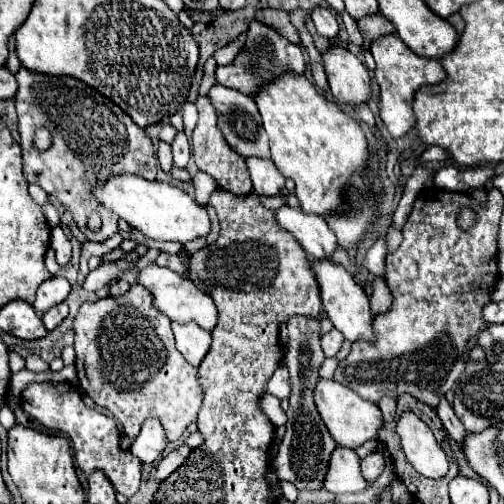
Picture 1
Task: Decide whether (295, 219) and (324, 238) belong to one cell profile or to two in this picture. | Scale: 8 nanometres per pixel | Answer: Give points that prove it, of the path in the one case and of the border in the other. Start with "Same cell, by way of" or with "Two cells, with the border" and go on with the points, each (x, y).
Same cell, by way of (322, 239)

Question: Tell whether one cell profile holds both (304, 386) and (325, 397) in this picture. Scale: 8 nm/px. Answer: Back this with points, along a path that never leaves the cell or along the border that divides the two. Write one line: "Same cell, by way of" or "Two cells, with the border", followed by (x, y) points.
Two cells, with the border (321, 378), (314, 391), (315, 404), (322, 421), (339, 446)

